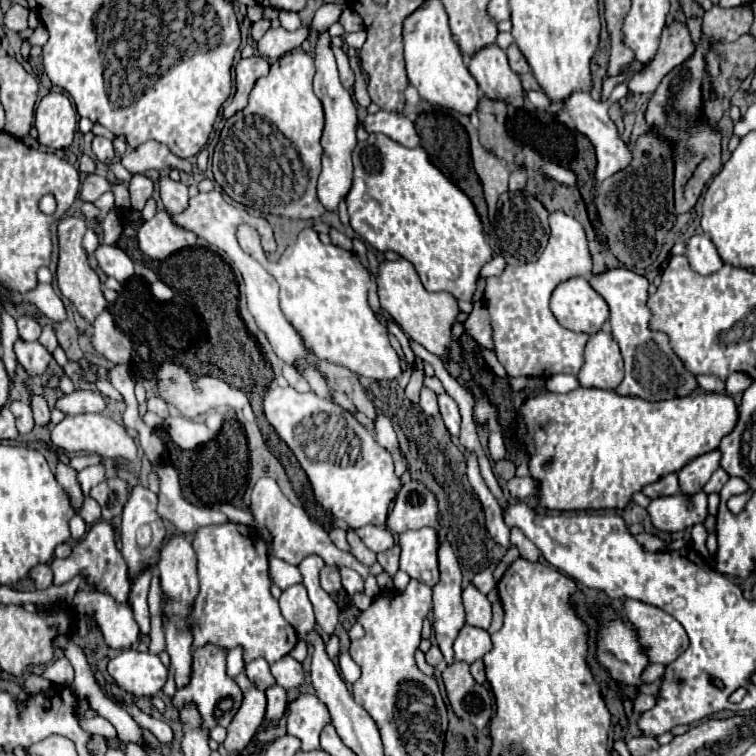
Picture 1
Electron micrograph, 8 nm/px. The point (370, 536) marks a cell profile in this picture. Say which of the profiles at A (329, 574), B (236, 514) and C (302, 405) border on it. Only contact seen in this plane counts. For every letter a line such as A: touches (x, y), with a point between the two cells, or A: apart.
A: apart
B: apart
C: touches (368, 525)

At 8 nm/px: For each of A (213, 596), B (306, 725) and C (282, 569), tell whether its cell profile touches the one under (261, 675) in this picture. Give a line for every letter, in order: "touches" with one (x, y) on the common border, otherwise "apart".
A: touches (258, 657)
B: apart
C: apart

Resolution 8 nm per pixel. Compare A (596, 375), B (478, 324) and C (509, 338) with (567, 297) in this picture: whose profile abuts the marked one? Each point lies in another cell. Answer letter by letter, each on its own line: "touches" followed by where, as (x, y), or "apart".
A: touches (598, 331)
B: apart
C: touches (555, 316)

